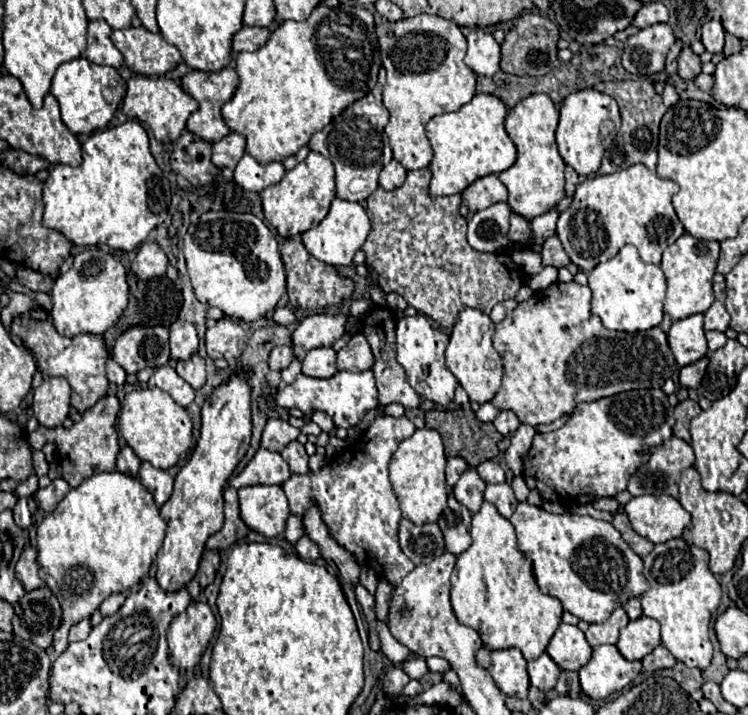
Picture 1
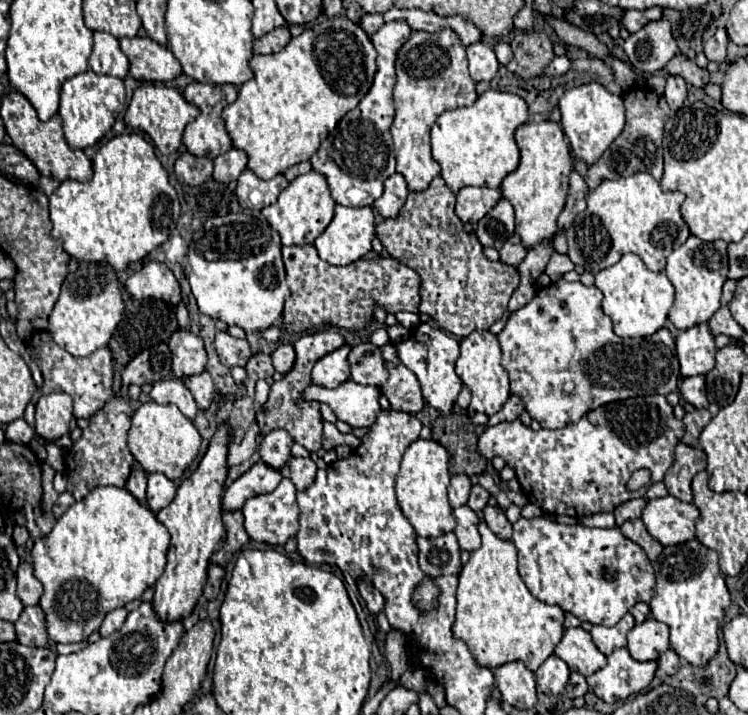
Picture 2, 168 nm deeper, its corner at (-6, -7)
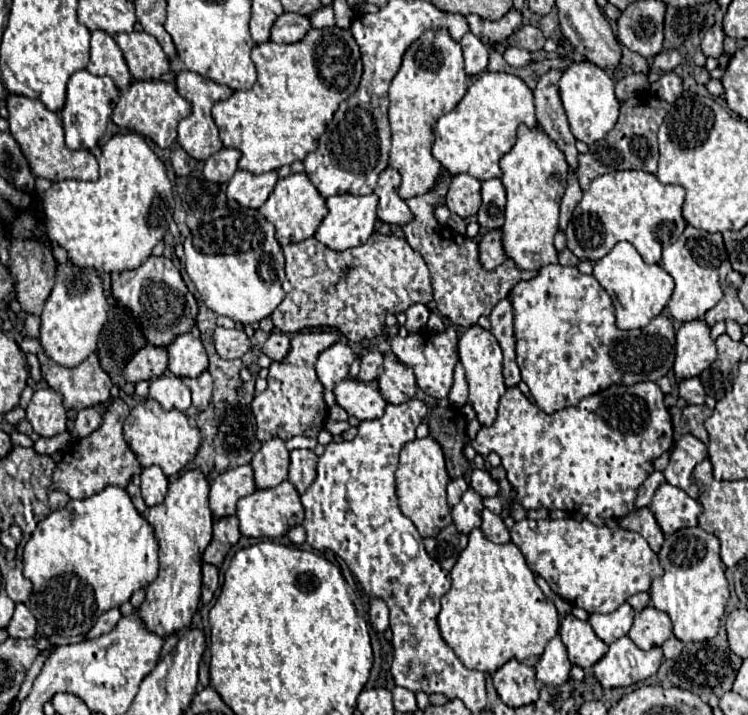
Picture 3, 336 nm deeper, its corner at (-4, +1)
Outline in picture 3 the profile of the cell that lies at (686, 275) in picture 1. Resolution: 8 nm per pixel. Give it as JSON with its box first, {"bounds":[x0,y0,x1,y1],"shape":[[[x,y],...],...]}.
{"bounds":[662,226,732,322],"shape":[[[686,226],[682,236],[664,250],[662,268],[674,278],[676,288],[668,302],[668,312],[678,322],[690,322],[702,318],[710,308],[714,308],[722,298],[720,280],[732,270],[728,254],[722,242],[722,234],[710,234],[694,226]]]}

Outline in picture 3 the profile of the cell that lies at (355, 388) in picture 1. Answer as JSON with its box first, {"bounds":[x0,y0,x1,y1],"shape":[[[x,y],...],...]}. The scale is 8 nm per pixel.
{"bounds":[334,378,388,422],"shape":[[[346,378],[334,388],[338,404],[360,422],[376,420],[384,414],[384,406],[388,404],[376,386],[368,386],[364,382]]]}

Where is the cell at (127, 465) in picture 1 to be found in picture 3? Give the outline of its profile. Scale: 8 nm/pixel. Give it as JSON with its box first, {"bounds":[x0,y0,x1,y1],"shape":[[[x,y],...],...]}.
{"bounds":[126,476,148,516],"shape":[[[134,476],[134,478],[130,480],[130,484],[128,484],[126,492],[128,492],[128,496],[132,498],[132,502],[134,502],[134,506],[136,506],[138,514],[140,514],[140,516],[146,516],[148,506],[144,504],[144,500],[142,500],[142,496],[140,496],[140,478],[138,478],[138,476]]]}

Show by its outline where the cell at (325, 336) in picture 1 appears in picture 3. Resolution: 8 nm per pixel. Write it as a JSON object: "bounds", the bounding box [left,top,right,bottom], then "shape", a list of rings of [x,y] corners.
{"bounds":[252,330,338,442],"shape":[[[336,330],[300,331],[296,336],[292,336],[290,352],[286,354],[286,358],[280,362],[272,362],[268,368],[270,370],[268,388],[256,394],[252,400],[258,440],[266,442],[276,436],[282,440],[290,440],[292,436],[310,436],[310,438],[318,436],[318,432],[324,428],[328,420],[328,406],[322,398],[324,386],[316,378],[314,364],[318,360],[318,354],[336,342],[338,342]]]}

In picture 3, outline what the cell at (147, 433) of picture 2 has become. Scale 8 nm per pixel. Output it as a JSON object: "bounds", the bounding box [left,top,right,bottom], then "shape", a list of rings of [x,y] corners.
{"bounds":[124,398,202,478],"shape":[[[146,398],[130,412],[130,416],[124,422],[124,438],[144,468],[156,464],[162,468],[162,472],[168,478],[176,476],[188,462],[196,458],[200,442],[202,442],[200,430],[192,428],[188,424],[188,418],[180,410],[166,412],[152,398]]]}

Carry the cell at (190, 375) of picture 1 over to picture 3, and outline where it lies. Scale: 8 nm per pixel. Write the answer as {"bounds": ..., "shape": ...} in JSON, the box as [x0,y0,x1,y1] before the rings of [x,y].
{"bounds":[184,372,212,410],"shape":[[[204,372],[198,378],[184,378],[184,384],[192,390],[192,406],[196,410],[206,410],[212,400],[212,376]]]}

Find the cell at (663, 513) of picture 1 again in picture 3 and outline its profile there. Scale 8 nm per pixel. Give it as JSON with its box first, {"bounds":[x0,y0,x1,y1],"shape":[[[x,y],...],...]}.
{"bounds":[650,482,702,534],"shape":[[[664,482],[650,504],[650,510],[654,512],[660,528],[664,534],[674,534],[680,528],[696,526],[698,516],[702,514],[702,504],[694,498],[690,498],[684,490]]]}

